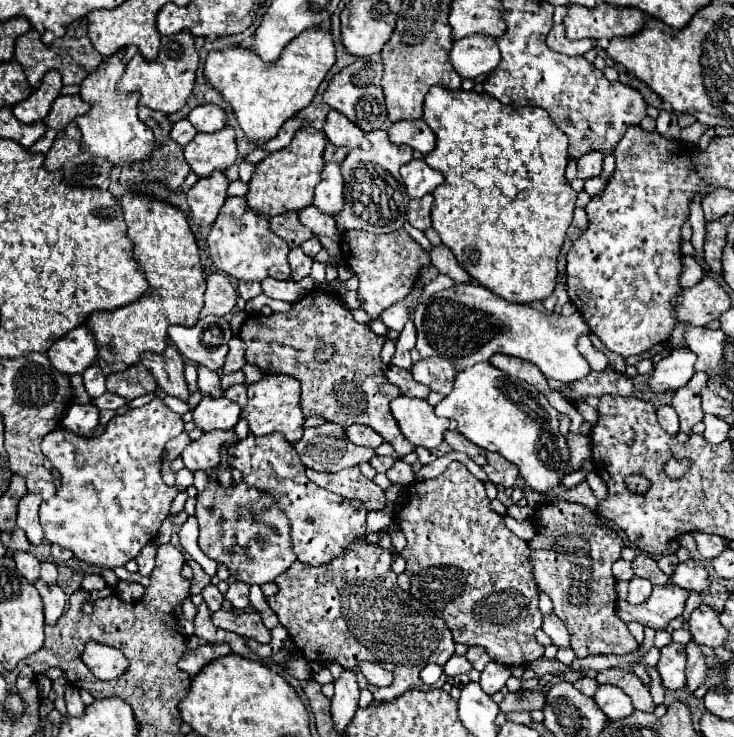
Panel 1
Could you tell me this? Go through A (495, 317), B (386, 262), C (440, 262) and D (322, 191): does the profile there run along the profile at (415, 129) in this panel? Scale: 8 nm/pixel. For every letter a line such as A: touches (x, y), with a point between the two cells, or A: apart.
A: apart
B: apart
C: apart
D: apart

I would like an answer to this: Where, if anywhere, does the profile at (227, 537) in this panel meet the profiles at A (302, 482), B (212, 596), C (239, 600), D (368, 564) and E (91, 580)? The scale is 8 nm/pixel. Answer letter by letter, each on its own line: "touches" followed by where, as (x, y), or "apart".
A: touches (281, 511)
B: apart
C: touches (240, 582)
D: touches (285, 570)
E: apart

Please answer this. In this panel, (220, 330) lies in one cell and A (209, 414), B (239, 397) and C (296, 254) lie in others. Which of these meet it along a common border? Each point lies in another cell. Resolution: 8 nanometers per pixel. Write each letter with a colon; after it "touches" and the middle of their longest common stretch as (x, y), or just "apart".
A: apart
B: apart
C: apart

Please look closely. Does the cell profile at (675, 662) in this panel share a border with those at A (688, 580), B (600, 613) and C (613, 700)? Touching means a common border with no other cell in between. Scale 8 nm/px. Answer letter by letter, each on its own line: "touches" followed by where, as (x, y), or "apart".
A: apart
B: apart
C: apart

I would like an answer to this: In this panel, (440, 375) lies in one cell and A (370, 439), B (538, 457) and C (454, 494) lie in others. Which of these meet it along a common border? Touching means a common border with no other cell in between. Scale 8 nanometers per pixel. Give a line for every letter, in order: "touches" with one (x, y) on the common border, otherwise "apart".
A: apart
B: touches (453, 385)
C: apart

